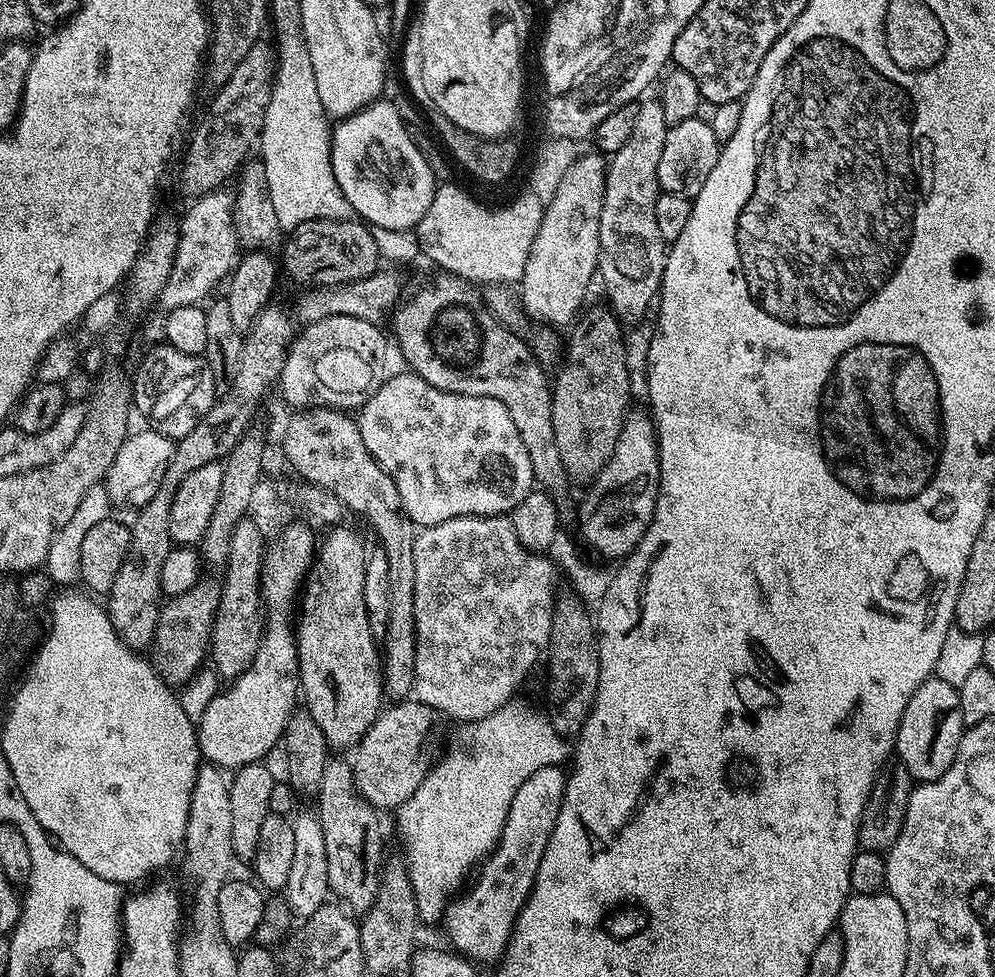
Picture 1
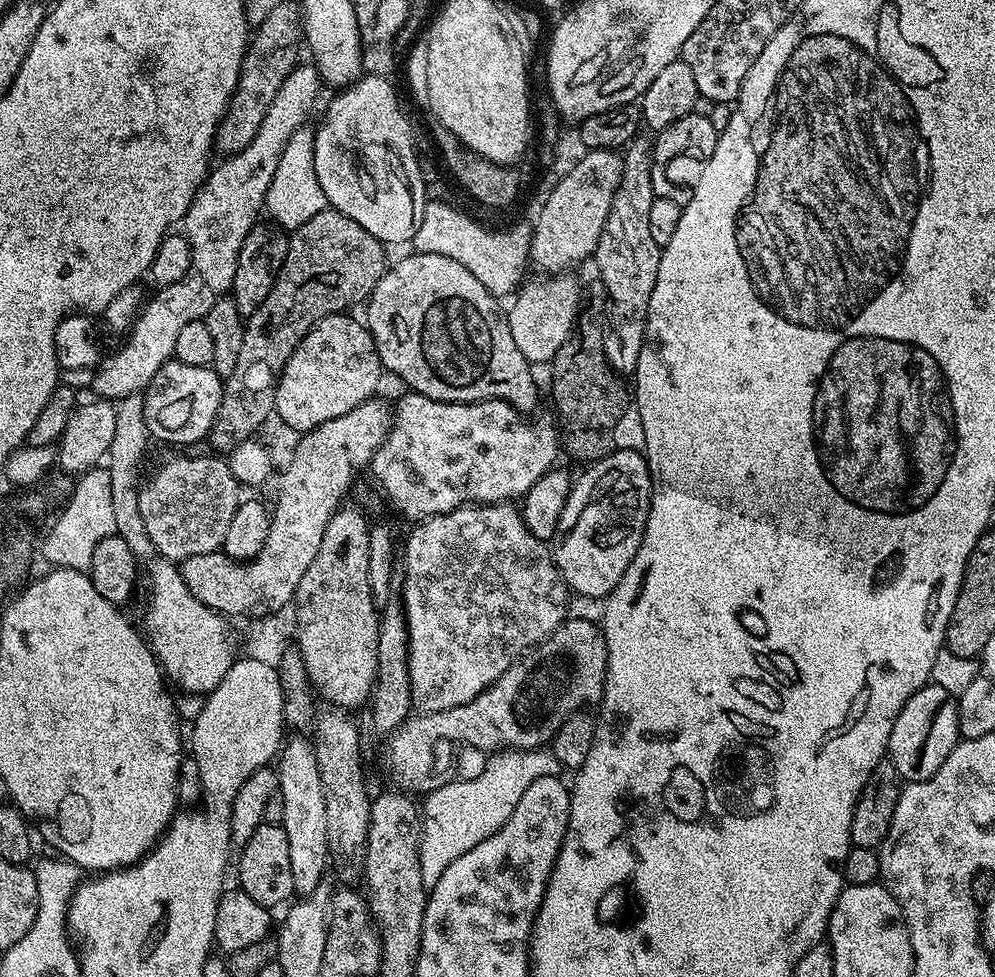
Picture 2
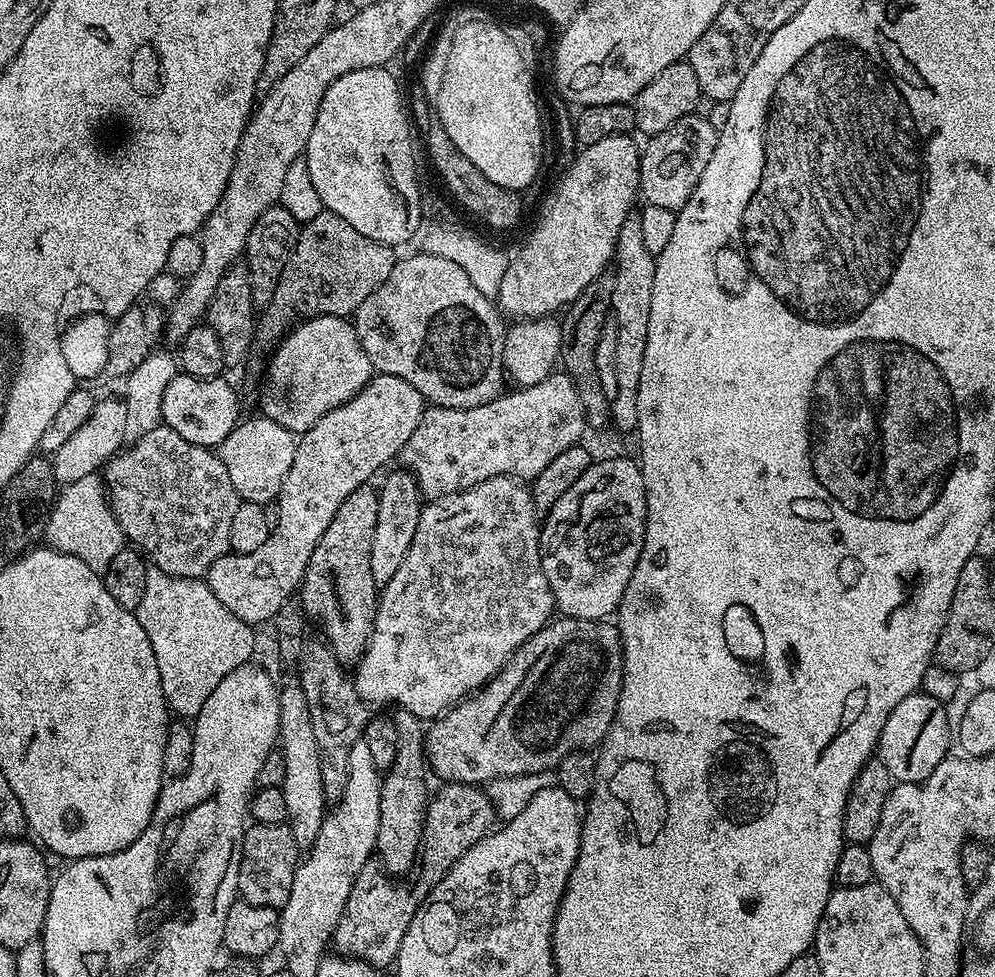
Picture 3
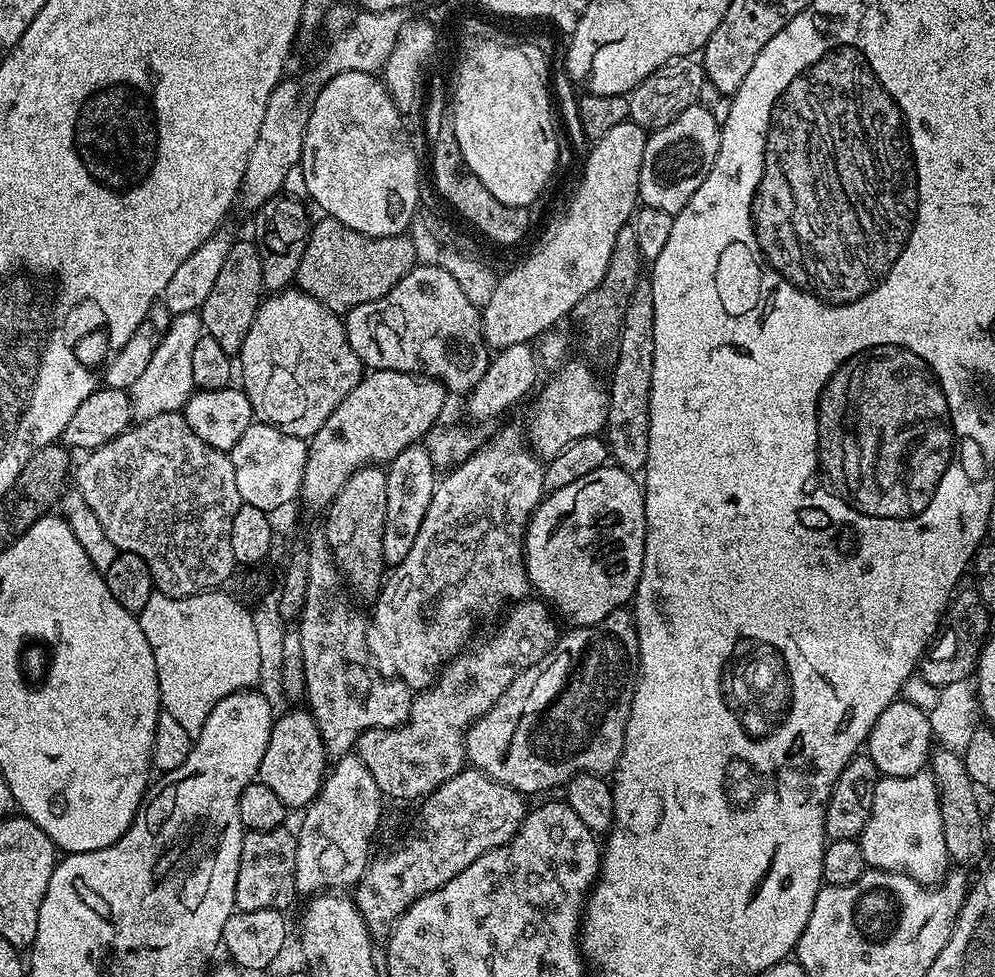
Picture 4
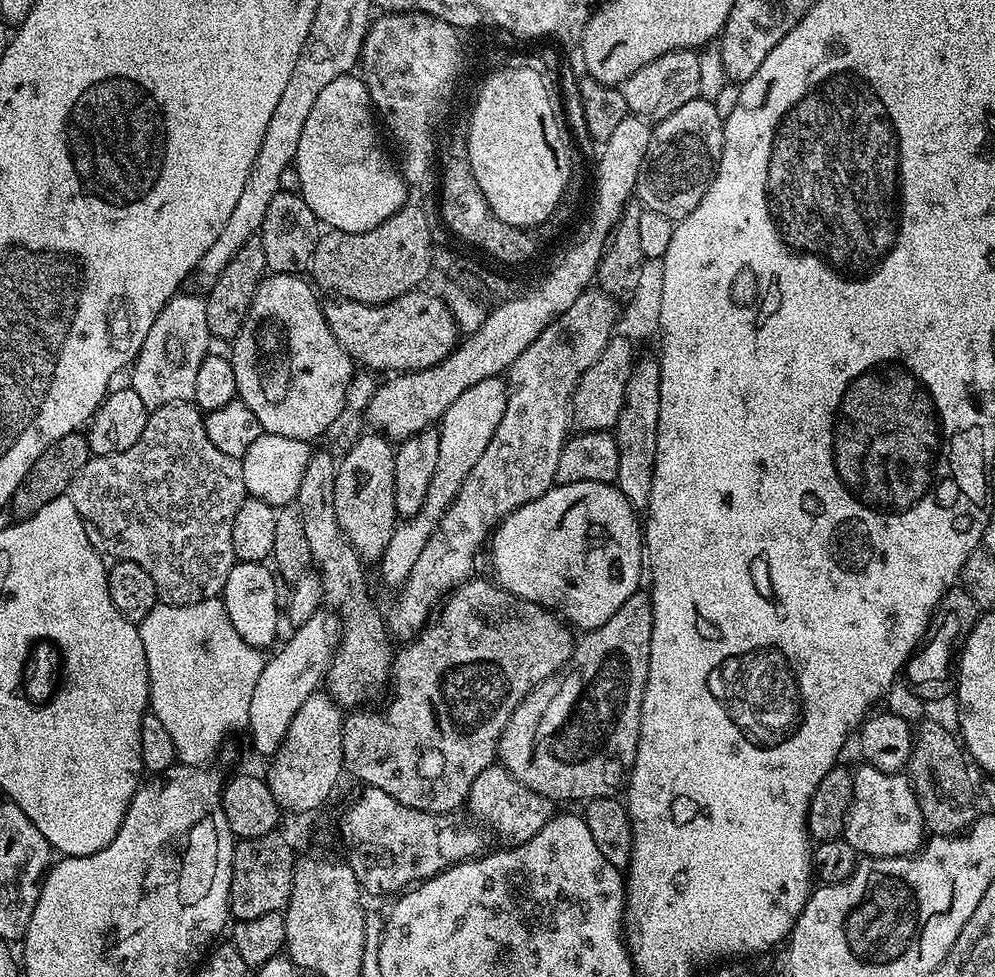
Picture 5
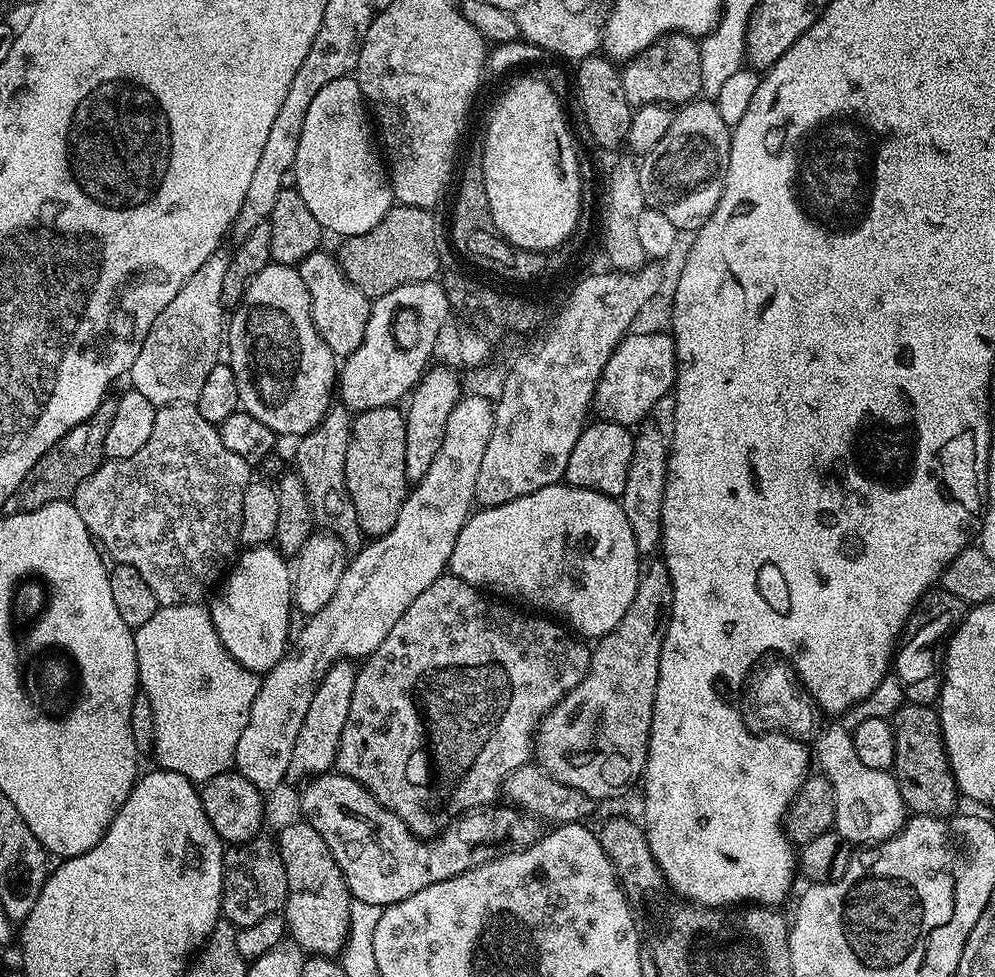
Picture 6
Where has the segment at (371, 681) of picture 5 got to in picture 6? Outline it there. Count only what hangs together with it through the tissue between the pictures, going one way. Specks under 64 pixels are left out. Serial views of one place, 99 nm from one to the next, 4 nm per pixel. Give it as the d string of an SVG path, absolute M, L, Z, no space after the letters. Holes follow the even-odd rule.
M340 402L333 403L328 412L304 436L295 441L295 471L306 486L306 496L310 498L310 510L317 529L331 532L344 543L344 551L355 554L364 547L366 537L360 530L358 513L354 510L354 502L350 502L350 490L346 490L346 450L350 446L353 413Z

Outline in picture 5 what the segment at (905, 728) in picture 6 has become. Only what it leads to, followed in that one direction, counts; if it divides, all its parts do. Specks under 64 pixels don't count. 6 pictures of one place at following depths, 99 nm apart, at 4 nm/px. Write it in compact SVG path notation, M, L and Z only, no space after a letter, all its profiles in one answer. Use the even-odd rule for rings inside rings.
M923 719L914 728L912 753L906 765L912 789L920 803L924 822L929 833L938 836L958 836L968 831L976 821L976 792L972 789L972 776L968 773L969 761L957 735L936 722Z

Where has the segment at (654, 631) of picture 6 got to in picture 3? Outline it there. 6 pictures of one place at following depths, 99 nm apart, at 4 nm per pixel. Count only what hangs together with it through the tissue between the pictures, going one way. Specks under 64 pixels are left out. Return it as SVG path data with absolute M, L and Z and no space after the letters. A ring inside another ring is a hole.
M573 616L553 619L545 624L542 630L534 633L532 638L517 650L516 655L483 688L449 708L439 718L431 721L429 728L432 729L429 730L428 737L424 740L424 748L428 751L428 764L441 776L441 781L475 784L477 786L487 785L491 781L506 776L529 776L535 772L554 770L562 762L562 758L566 758L577 750L592 750L592 747L595 749L597 746L603 745L604 735L608 733L616 717L618 694L622 690L623 673L624 651L620 641L620 630L615 623L609 622L607 619L576 620Z

